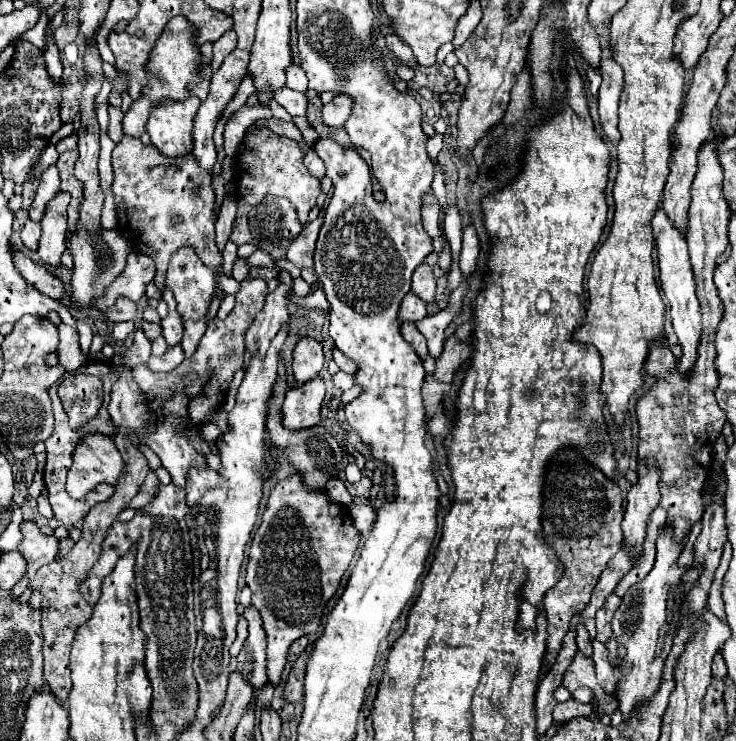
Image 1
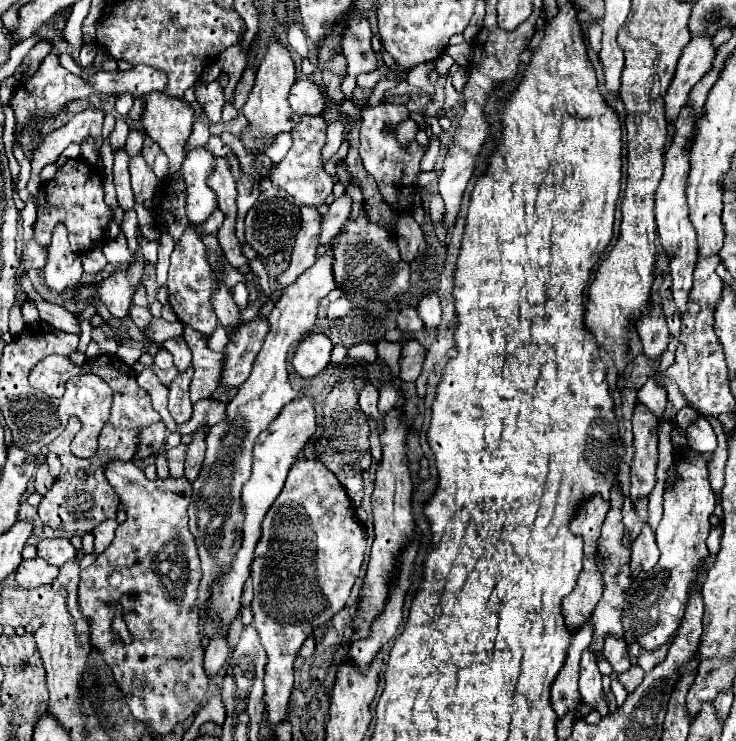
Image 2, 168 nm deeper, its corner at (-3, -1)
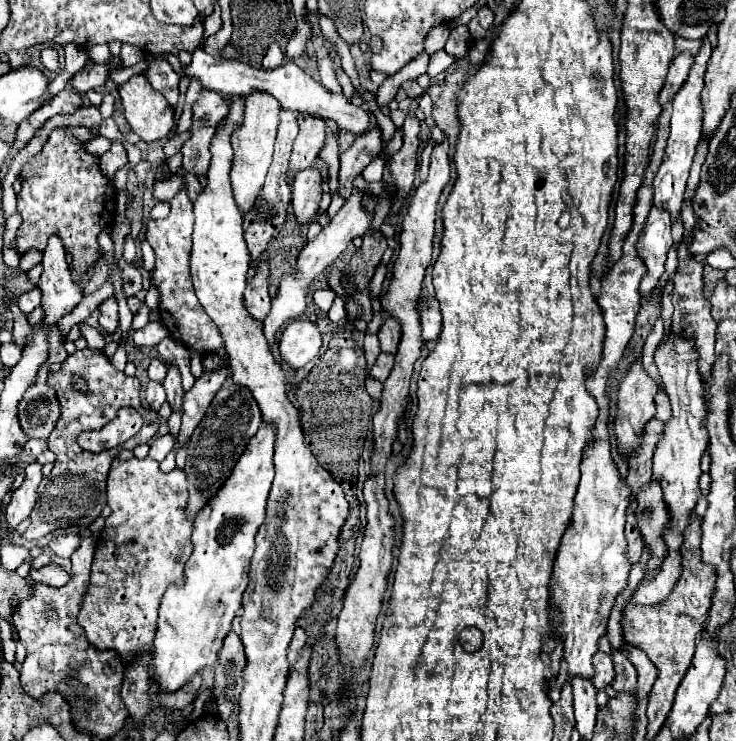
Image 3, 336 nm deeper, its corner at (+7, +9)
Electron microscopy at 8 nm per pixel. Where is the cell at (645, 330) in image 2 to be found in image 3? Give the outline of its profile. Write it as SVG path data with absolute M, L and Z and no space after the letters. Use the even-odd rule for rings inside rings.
M651 206L649 218L637 242L637 254L645 260L645 266L647 266L647 272L641 280L643 296L657 286L661 274L665 272L665 260L667 260L667 252L671 244L673 240L671 240L669 214L665 214L665 210L657 210L655 206Z

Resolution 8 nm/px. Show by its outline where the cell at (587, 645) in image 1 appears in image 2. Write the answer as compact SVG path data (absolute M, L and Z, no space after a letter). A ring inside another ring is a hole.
M587 648L581 656L581 678L579 678L579 692L583 702L591 704L601 716L607 716L607 702L601 698L601 672L597 668L595 654Z

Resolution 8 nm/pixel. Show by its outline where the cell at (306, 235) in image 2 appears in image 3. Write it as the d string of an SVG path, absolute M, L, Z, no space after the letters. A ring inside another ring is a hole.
M301 170L293 180L293 210L297 222L313 222L319 218L319 202L323 196L321 190L323 174L319 170Z

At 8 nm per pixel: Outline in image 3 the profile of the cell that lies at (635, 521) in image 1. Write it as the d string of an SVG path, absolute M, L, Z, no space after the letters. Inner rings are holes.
M635 360L629 368L629 372L625 374L625 378L621 380L619 388L617 388L617 416L615 416L615 436L619 440L619 448L625 450L627 454L631 454L639 442L641 442L641 434L645 424L649 422L649 418L655 416L655 394L657 394L659 386L657 382L645 372L641 360Z

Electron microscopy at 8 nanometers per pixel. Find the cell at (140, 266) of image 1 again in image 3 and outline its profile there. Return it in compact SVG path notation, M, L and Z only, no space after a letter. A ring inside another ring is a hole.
M109 298L105 300L99 307L99 324L105 332L115 334L115 330L119 328L119 316L117 316L117 300Z

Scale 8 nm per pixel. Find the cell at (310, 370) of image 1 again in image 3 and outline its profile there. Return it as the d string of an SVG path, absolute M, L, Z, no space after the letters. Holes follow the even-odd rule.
M295 320L291 322L279 340L281 358L291 368L301 368L311 362L321 348L321 334L313 322Z

